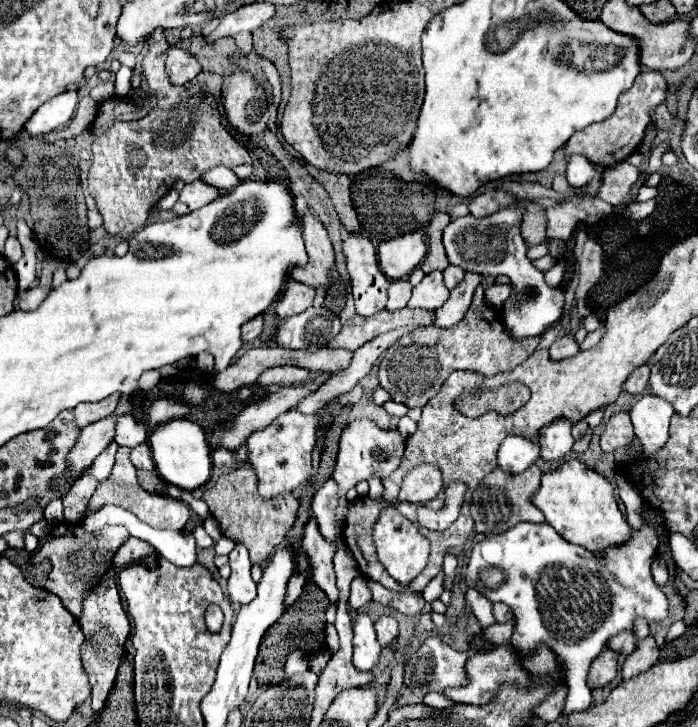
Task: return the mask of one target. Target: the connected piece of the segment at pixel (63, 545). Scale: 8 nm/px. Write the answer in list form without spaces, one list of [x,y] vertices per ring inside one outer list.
[[[72,526],[70,532],[72,536],[68,534],[64,538],[48,538],[42,544],[42,552],[52,562],[52,572],[46,580],[46,590],[56,594],[66,606],[66,610],[78,618],[82,614],[82,600],[86,598],[86,592],[90,592],[90,588],[94,588],[94,584],[98,584],[98,580],[108,572],[114,552],[130,538],[130,534],[124,526],[106,526],[102,532],[94,532],[92,536],[80,530],[78,526]]]

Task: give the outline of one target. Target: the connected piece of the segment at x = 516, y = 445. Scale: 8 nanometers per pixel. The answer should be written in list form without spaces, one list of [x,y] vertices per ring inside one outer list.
[[[508,436],[498,450],[498,466],[504,472],[524,472],[540,458],[540,446],[524,436]]]

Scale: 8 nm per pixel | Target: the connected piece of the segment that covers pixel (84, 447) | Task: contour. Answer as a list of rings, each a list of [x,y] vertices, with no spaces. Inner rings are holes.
[[[108,416],[82,428],[76,446],[68,456],[69,466],[72,466],[74,472],[82,472],[100,456],[100,452],[104,452],[104,448],[112,442],[114,424],[116,424],[114,416]]]

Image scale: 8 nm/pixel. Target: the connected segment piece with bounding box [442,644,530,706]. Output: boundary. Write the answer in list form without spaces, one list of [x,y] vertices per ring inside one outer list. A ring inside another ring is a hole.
[[[502,644],[490,652],[478,652],[478,654],[470,656],[466,660],[464,668],[468,674],[466,684],[460,688],[446,688],[446,692],[442,692],[446,698],[450,698],[454,702],[466,702],[466,704],[476,704],[476,706],[488,704],[492,700],[492,696],[498,692],[502,680],[516,680],[522,688],[530,688],[530,674],[520,668],[520,664],[516,662],[514,648],[510,644]]]

